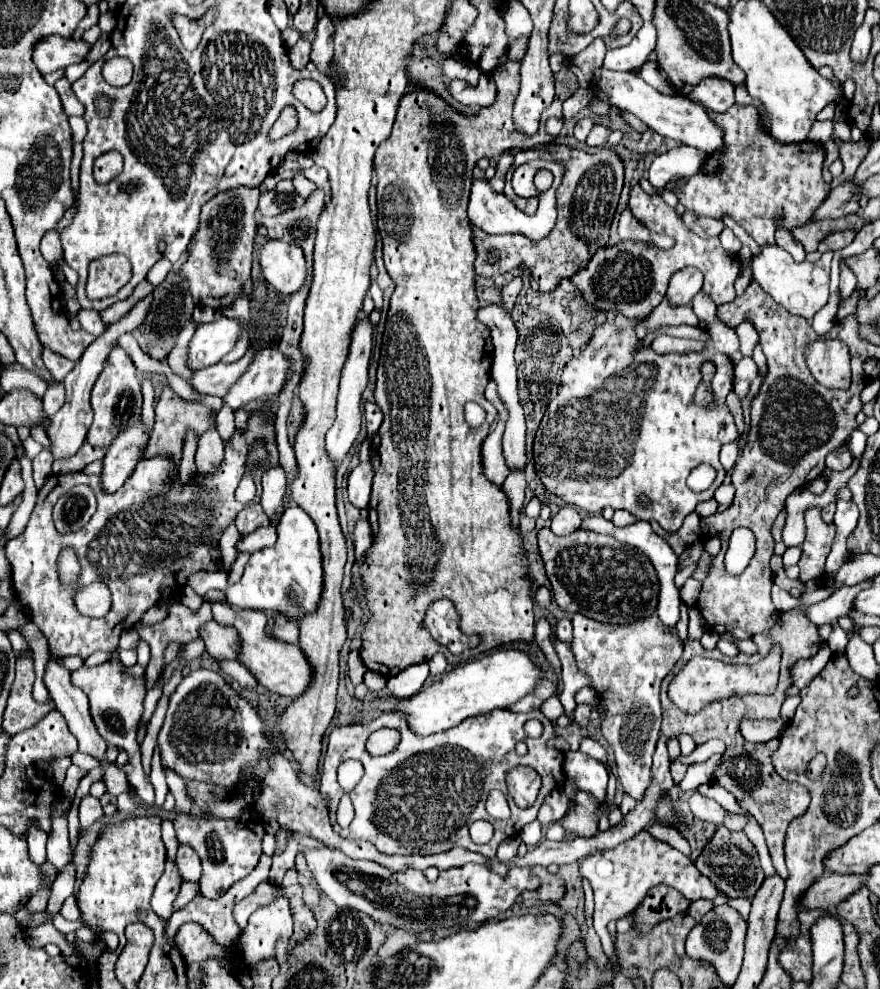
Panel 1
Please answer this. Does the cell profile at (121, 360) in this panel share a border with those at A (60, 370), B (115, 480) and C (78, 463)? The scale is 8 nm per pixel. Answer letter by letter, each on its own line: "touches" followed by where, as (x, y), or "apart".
A: apart
B: touches (124, 431)
C: touches (95, 446)

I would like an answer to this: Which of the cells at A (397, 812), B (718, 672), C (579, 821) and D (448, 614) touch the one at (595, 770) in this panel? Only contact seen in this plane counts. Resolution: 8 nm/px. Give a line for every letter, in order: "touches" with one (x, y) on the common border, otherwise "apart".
A: touches (561, 766)
B: apart
C: touches (591, 794)
D: apart

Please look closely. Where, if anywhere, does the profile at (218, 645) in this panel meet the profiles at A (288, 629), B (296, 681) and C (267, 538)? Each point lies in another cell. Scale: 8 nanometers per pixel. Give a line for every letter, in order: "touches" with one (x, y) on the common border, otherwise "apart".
A: apart
B: touches (235, 631)
C: apart

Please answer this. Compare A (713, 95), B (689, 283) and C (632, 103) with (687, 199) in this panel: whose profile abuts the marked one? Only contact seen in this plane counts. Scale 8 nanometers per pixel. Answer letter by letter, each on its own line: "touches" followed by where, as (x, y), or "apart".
A: touches (722, 112)
B: apart
C: touches (723, 131)

